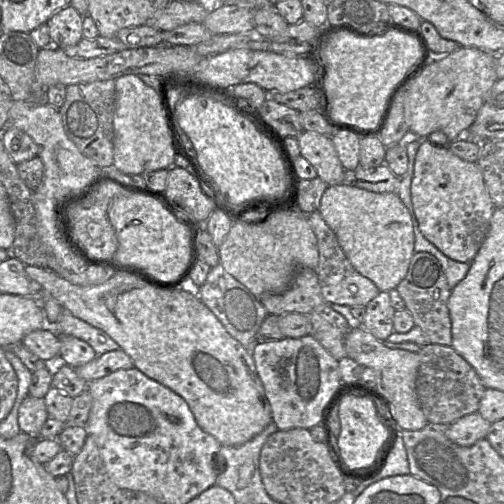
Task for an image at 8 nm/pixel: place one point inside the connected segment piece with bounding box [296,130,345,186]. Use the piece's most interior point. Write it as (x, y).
(317, 149)

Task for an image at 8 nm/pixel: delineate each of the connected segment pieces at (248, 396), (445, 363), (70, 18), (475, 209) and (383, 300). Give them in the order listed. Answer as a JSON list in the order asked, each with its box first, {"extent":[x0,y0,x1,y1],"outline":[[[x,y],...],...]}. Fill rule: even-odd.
[{"extent":[25,265,272,446],"outline":[[[26,265],[25,272],[41,286],[42,295],[52,296],[63,310],[106,332],[132,359],[135,368],[181,396],[197,425],[222,446],[240,446],[272,422],[271,407],[252,355],[226,331],[194,290],[157,289],[124,272],[113,274],[106,282],[93,286],[74,285],[52,270],[33,265]]]},{"extent":[416,344,486,424],"outline":[[[427,344],[420,348],[420,365],[416,377],[416,394],[420,407],[433,424],[451,424],[476,413],[486,390],[474,368],[452,346]]]},{"extent":[46,5,83,47],"outline":[[[71,5],[56,11],[46,24],[54,47],[74,46],[83,38],[83,16]]]},{"extent":[411,139,495,263],"outline":[[[423,139],[415,158],[411,198],[423,236],[450,259],[471,263],[487,235],[495,210],[477,162],[467,162],[454,155],[448,147],[436,146]]]},{"extent":[362,292,395,341],"outline":[[[382,292],[366,306],[362,326],[380,341],[386,340],[394,331],[395,309],[389,292]]]}]

